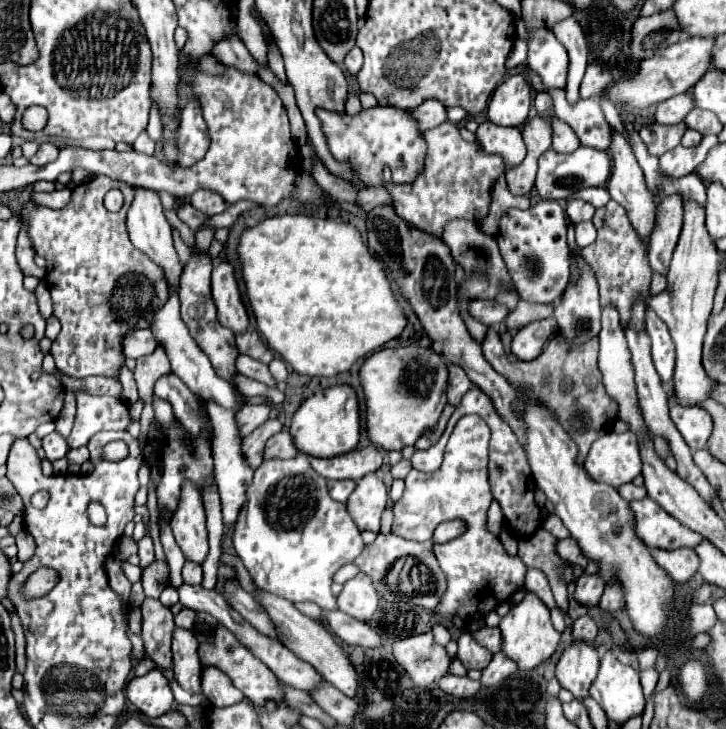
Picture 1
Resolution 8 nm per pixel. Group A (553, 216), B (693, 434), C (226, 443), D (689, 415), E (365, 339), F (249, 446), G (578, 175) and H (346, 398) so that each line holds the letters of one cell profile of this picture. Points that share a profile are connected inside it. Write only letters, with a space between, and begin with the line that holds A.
A
B D
C
E
F
G
H

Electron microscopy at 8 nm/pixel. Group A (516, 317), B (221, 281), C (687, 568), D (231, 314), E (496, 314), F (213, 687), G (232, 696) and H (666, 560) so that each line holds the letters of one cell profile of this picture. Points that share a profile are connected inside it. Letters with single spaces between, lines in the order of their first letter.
A
B D
C H
E
F G

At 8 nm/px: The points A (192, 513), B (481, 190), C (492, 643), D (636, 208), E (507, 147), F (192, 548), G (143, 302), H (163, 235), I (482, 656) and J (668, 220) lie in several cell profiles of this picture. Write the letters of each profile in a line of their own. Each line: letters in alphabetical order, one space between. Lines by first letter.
A F
B
C
D
E
G
H
I
J

